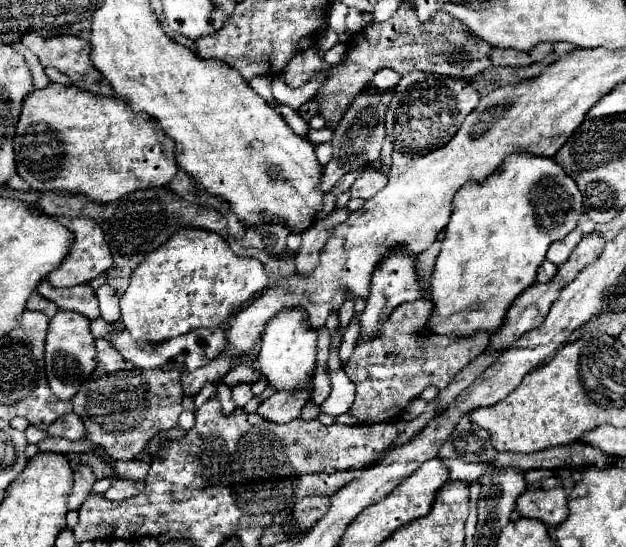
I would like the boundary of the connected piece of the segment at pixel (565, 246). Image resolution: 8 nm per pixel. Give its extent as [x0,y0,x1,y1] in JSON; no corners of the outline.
[547,227,583,265]

